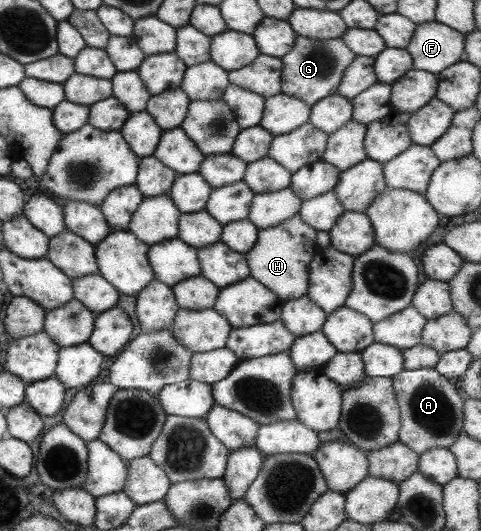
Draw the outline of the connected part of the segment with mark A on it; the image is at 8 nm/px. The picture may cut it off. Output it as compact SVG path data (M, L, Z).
M434 368L403 370L392 377L392 390L400 413L398 441L418 456L431 448L448 448L462 432L462 403L454 381L441 376Z

